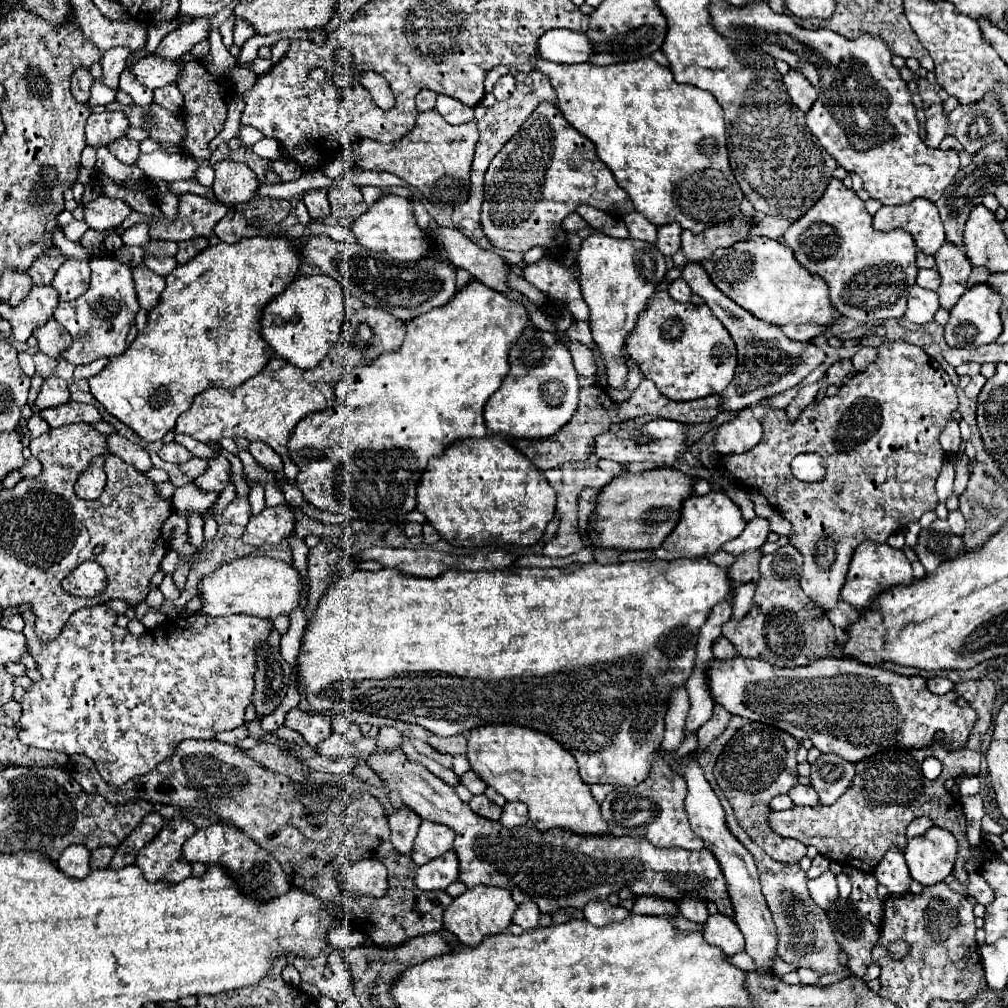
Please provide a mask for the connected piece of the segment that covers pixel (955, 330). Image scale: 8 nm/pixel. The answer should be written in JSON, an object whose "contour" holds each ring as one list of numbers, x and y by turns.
{"contour":[[976,285,966,291,958,303,950,309,950,319,944,327,944,341,948,347,962,347,962,349,976,349,980,345,994,343,1002,333,1002,319,998,309,1002,305,1002,297,994,293,988,285]]}

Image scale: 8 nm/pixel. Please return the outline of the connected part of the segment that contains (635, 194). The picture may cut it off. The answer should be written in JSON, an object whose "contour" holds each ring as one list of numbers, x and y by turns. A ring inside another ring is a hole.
{"contour":[[652,57,634,59,618,65,558,65,546,59,538,61,538,69,550,77,558,95,558,109,564,119,594,141,598,157,612,169,618,185,630,195,634,209,652,225,680,223,682,229,702,233,710,225,724,223,740,213,742,191,732,175,722,107,712,93,692,85,678,85,668,67,658,65]]}

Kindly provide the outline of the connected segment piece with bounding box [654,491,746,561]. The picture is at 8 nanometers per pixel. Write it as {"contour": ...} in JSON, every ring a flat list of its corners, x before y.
{"contour":[[710,491,704,497,686,497,682,503,682,515,678,525,674,527,674,531,664,539,664,543,654,551,654,557,658,559,666,559,666,561,674,561,674,559,696,559,702,555,710,555,716,553,726,541,732,541,734,537,738,537,744,529,746,521,740,513,740,509,724,495,724,493,716,493]]}

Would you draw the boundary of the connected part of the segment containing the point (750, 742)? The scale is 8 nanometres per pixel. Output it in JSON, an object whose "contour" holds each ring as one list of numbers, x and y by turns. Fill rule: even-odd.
{"contour":[[748,723,730,739,730,743,724,747,722,755,714,765,714,777,718,781,718,787,730,801,740,827,750,835,752,841,756,841,756,845,760,845,770,857,774,857,774,861,780,863,798,863,806,855,806,847,800,841,784,839,770,831,770,827,766,825,766,815,770,813,772,797,788,793,790,787,798,783,798,747,800,743,786,731,780,731,770,725]]}

